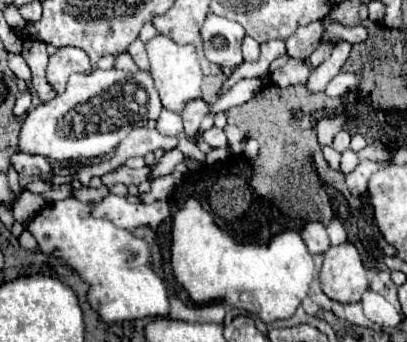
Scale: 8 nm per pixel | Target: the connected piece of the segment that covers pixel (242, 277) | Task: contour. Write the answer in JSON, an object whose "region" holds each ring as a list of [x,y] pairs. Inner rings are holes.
{"region":[[[189,198],[185,206],[173,216],[173,244],[171,244],[171,266],[177,282],[189,292],[191,300],[197,304],[203,302],[227,302],[231,306],[231,296],[241,296],[241,302],[245,302],[249,292],[249,312],[257,314],[265,324],[271,324],[275,320],[291,318],[301,304],[301,300],[309,292],[309,284],[313,280],[313,256],[307,252],[307,246],[303,244],[301,236],[293,230],[287,230],[283,234],[277,234],[269,244],[239,244],[235,238],[231,238],[225,230],[215,226],[215,220],[209,212],[195,200]]]}

